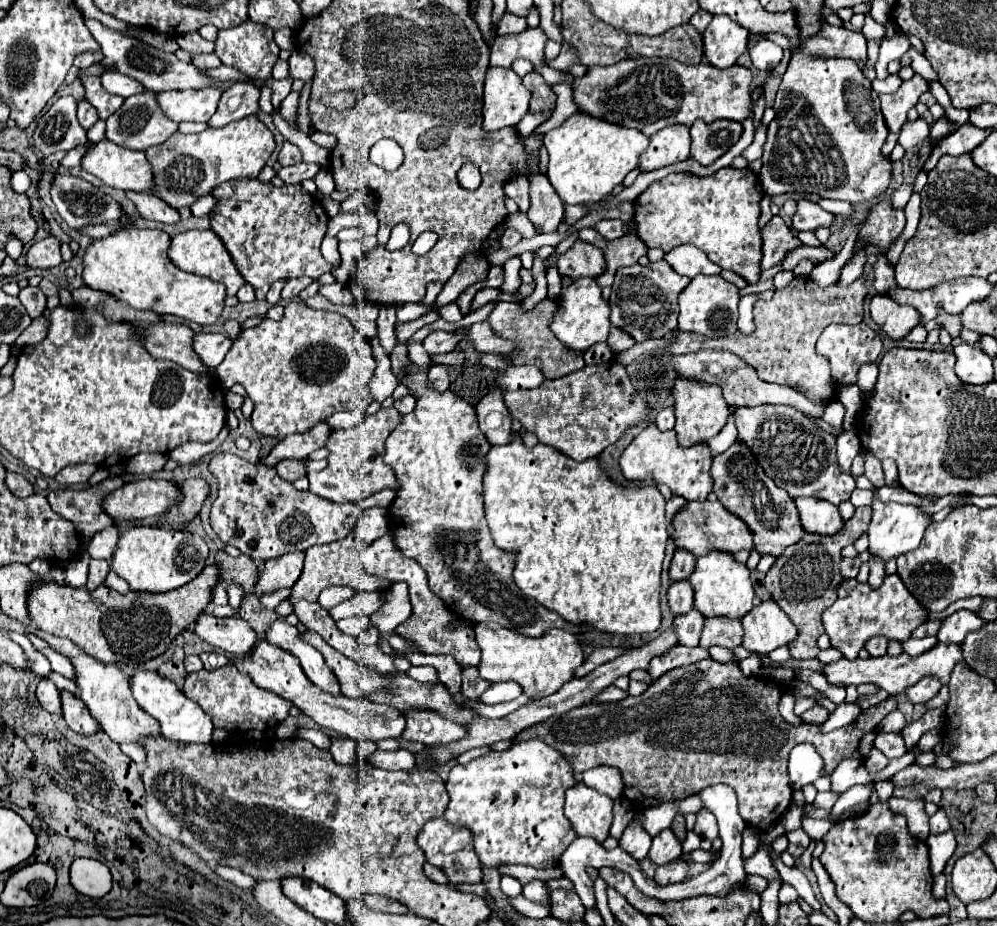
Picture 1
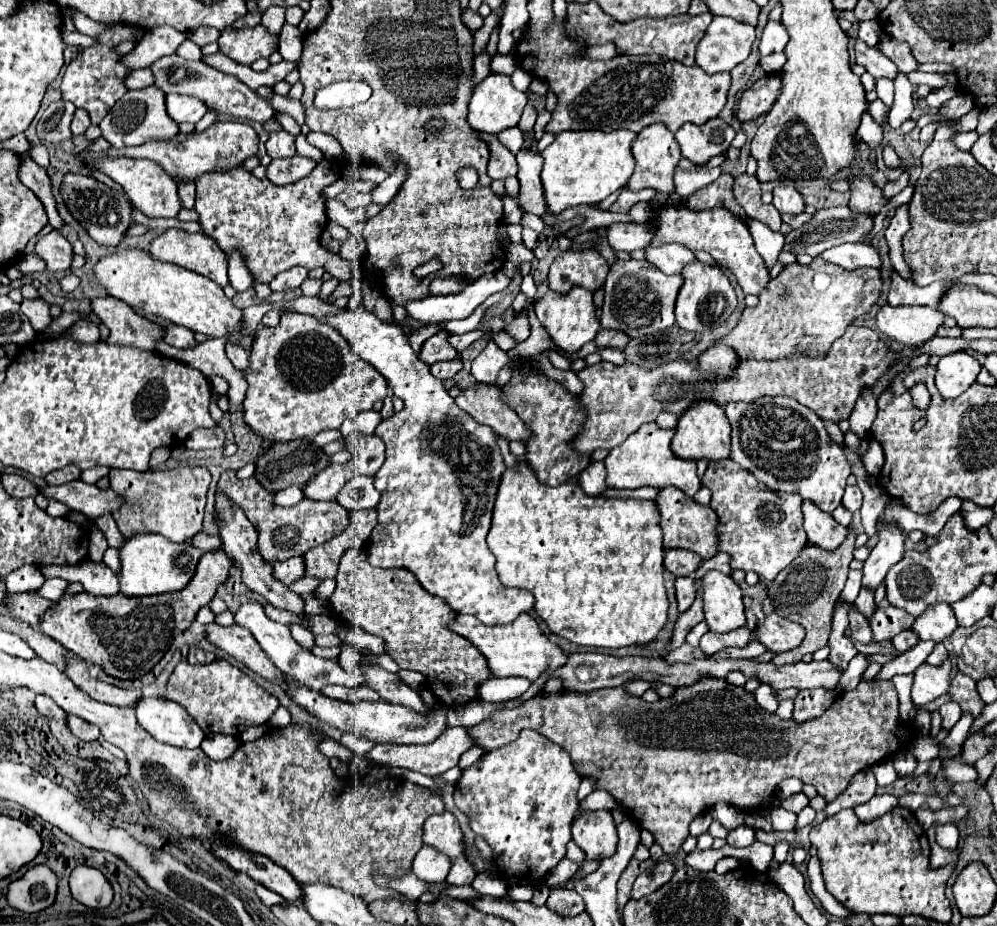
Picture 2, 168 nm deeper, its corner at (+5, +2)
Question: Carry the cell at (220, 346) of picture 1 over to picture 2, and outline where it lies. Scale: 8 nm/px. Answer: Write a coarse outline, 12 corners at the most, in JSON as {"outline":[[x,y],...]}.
{"outline":[[177,324],[163,326],[163,340],[175,348],[193,348],[193,332]]}

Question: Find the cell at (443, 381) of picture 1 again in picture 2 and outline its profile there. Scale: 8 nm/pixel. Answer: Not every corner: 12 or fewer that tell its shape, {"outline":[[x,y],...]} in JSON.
{"outline":[[457,360],[437,362],[431,372],[439,380],[451,380],[463,368]]}

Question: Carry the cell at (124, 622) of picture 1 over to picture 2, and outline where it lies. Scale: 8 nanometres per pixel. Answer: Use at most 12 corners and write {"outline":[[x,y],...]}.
{"outline":[[201,556],[185,590],[63,596],[41,632],[119,680],[141,678],[227,580]]}

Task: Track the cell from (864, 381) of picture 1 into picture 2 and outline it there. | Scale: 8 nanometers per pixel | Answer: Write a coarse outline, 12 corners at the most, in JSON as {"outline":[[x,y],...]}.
{"outline":[[865,390],[849,418],[851,430],[867,438],[877,400]]}

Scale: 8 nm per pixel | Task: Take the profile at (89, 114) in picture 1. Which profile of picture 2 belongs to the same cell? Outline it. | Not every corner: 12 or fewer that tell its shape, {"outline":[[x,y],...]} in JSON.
{"outline":[[77,110],[71,122],[73,136],[85,134],[91,126],[89,114]]}

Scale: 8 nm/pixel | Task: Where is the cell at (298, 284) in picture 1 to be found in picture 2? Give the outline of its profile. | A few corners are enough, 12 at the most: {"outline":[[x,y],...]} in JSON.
{"outline":[[293,266],[269,282],[273,292],[299,288],[305,268]]}

